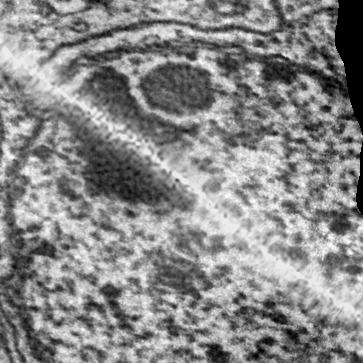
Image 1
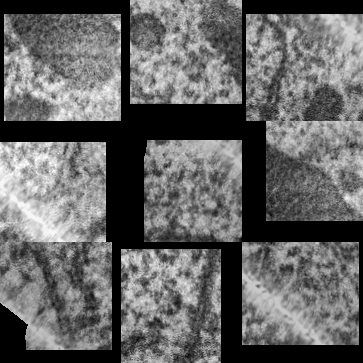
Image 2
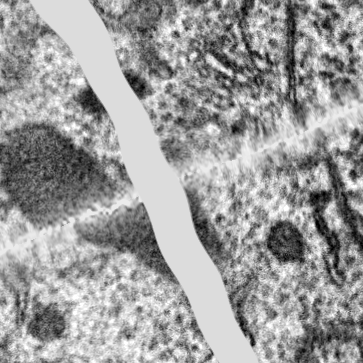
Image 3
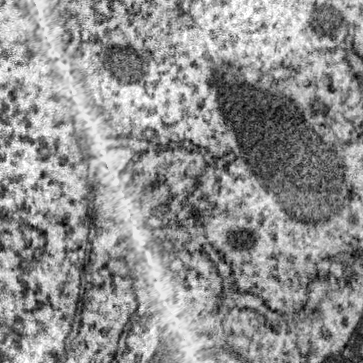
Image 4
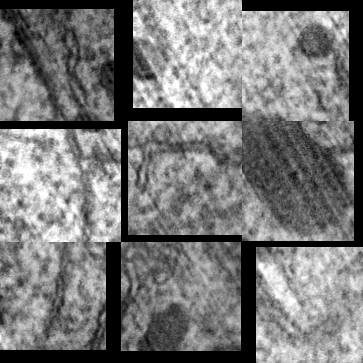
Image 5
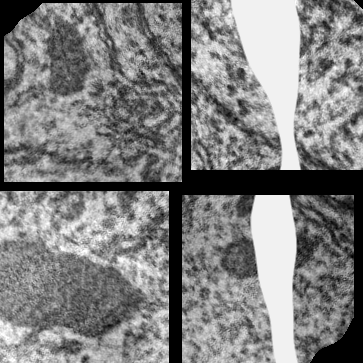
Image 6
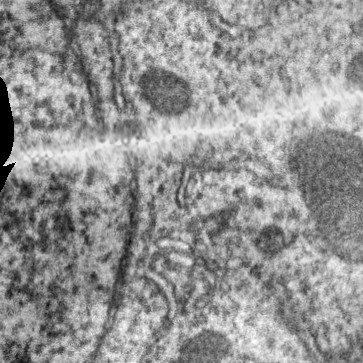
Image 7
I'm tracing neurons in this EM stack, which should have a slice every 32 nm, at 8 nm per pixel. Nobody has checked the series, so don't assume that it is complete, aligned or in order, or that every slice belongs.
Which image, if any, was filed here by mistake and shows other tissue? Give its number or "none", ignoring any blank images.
1

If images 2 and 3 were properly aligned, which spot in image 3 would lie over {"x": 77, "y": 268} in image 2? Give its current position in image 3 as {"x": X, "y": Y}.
{"x": 333, "y": 249}

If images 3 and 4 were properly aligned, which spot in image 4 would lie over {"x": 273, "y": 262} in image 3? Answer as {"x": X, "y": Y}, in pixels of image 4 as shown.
{"x": 139, "y": 45}

